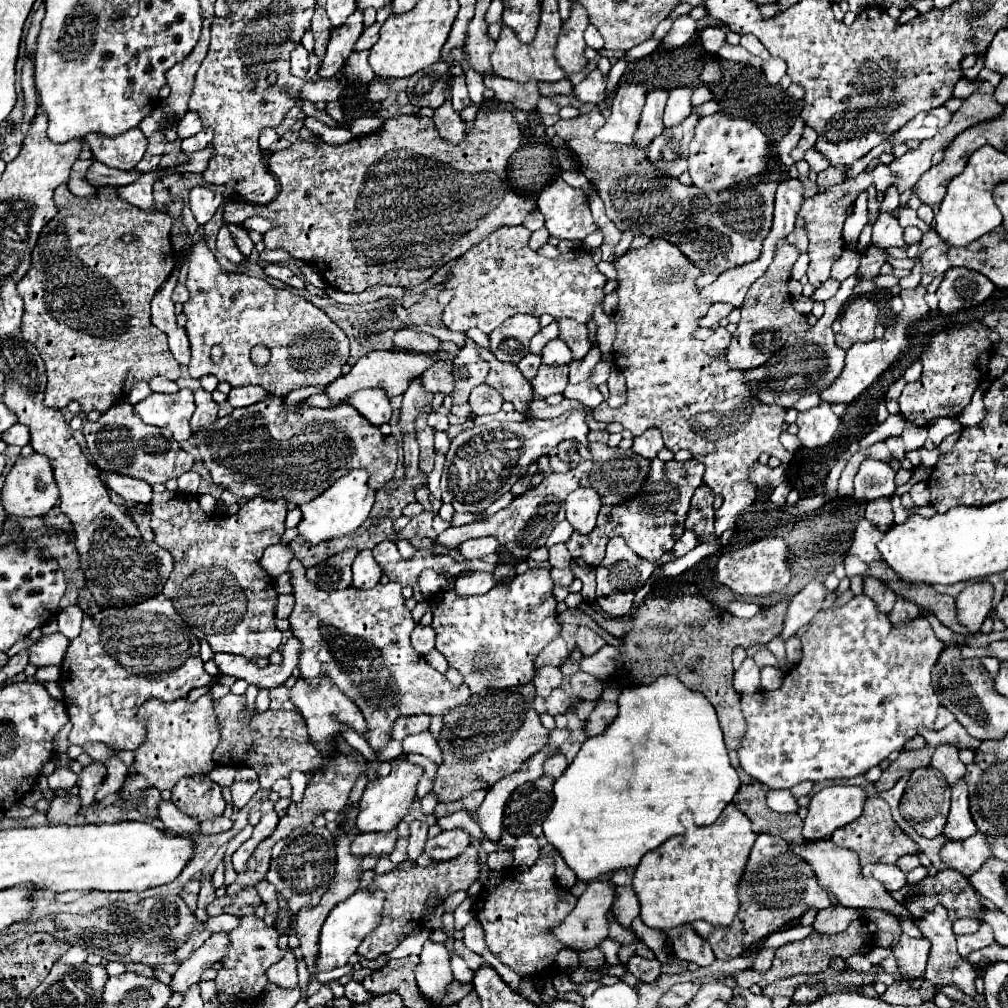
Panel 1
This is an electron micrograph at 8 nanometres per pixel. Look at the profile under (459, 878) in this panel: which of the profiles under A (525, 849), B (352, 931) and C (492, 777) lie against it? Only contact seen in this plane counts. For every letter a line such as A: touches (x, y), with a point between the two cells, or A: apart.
A: apart
B: touches (380, 914)
C: apart

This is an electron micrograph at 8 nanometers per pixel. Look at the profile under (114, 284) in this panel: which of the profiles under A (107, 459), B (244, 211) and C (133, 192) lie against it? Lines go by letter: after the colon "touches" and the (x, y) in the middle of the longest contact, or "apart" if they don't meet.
A: touches (113, 405)
B: apart
C: touches (134, 204)

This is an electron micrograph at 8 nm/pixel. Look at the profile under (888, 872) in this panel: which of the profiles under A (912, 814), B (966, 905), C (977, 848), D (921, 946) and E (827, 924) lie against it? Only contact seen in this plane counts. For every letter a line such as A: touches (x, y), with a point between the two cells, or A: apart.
A: apart
B: touches (898, 889)
C: apart
D: apart
E: apart

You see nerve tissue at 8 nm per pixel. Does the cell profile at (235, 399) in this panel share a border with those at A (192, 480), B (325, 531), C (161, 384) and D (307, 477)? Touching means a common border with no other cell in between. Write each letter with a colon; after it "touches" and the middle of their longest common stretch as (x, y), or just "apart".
A: apart
B: apart
C: apart
D: touches (252, 404)

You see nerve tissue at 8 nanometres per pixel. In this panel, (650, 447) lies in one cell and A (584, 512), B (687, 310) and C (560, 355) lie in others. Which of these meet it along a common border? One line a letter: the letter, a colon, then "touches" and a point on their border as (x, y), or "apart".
A: apart
B: touches (658, 431)
C: apart

